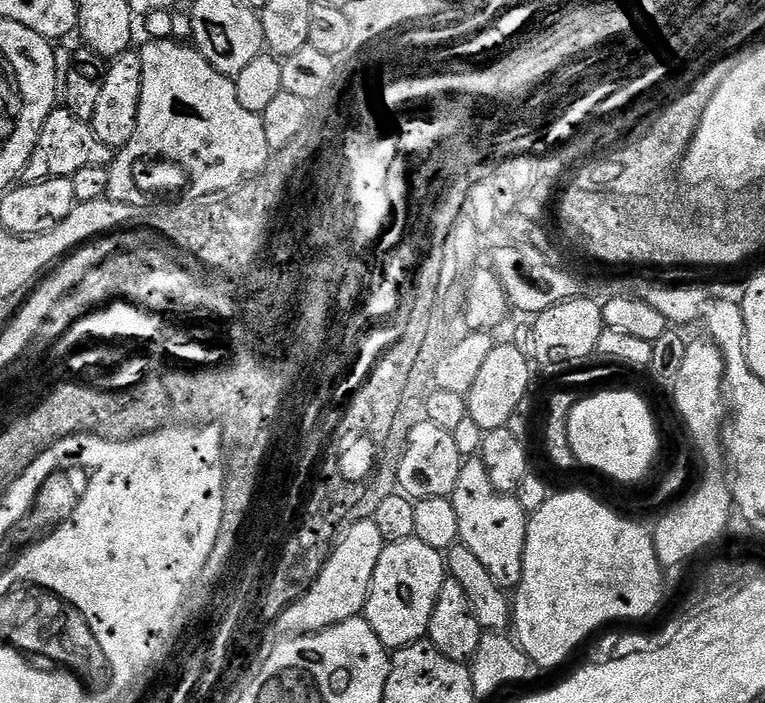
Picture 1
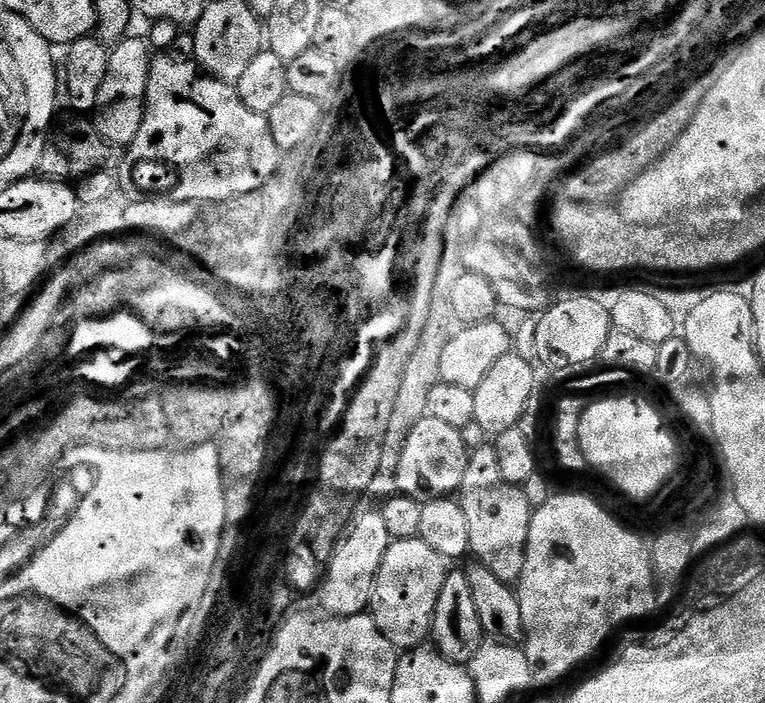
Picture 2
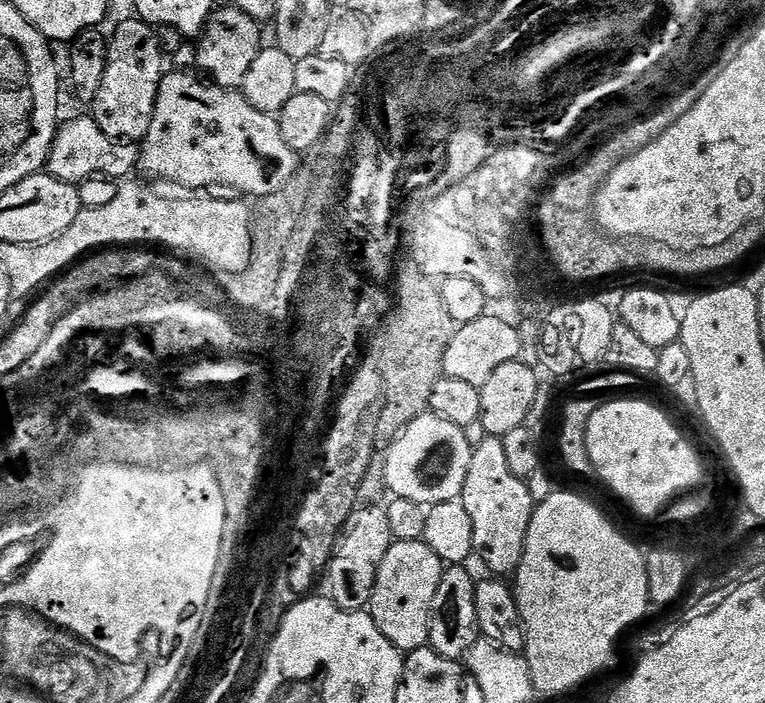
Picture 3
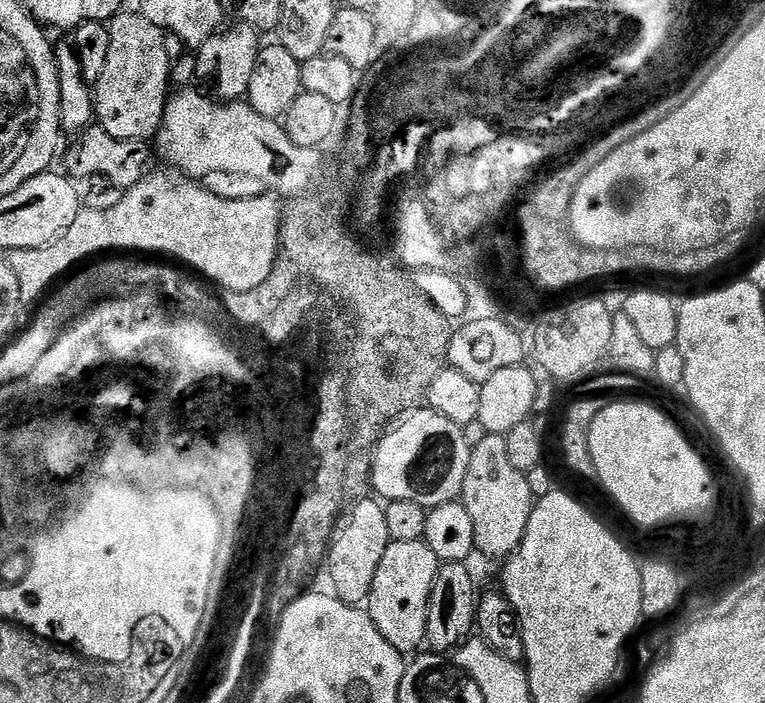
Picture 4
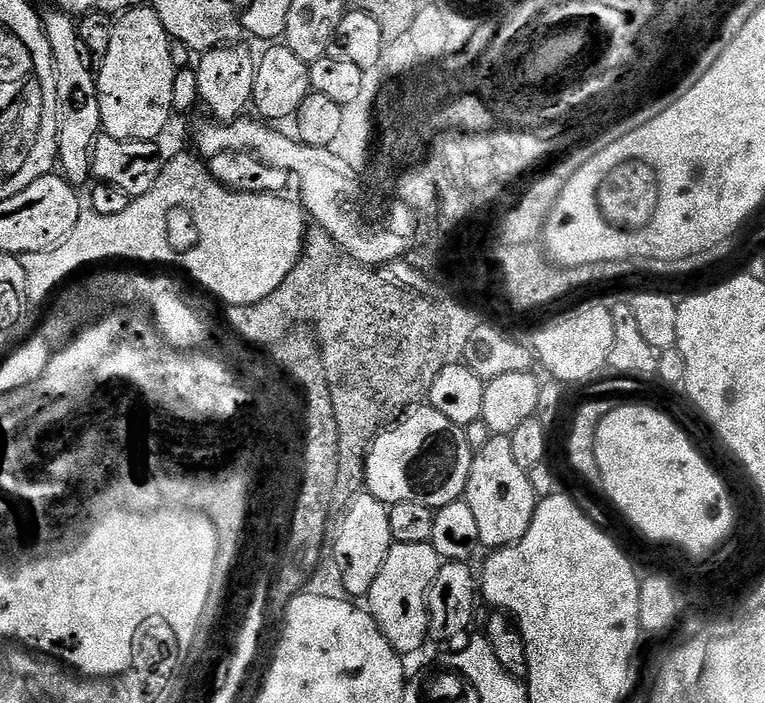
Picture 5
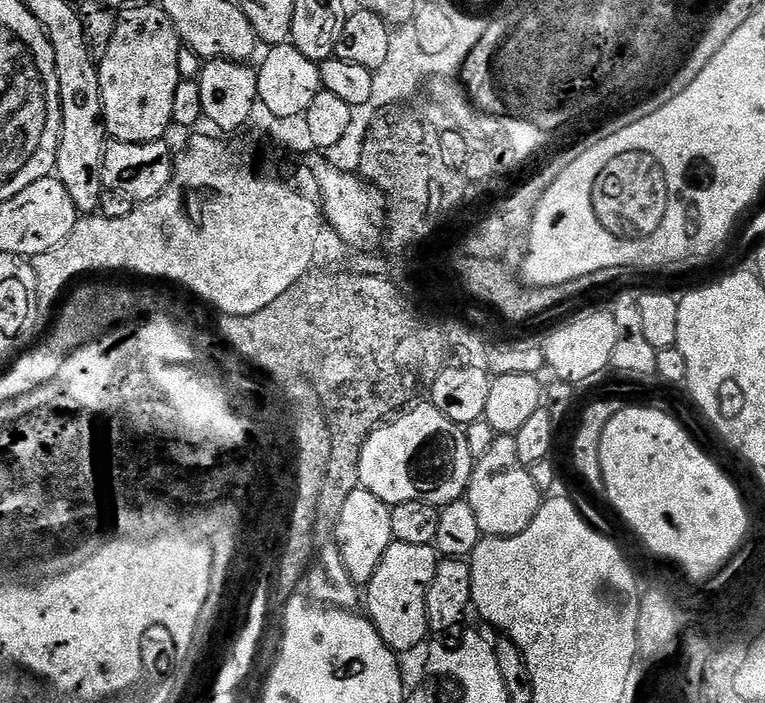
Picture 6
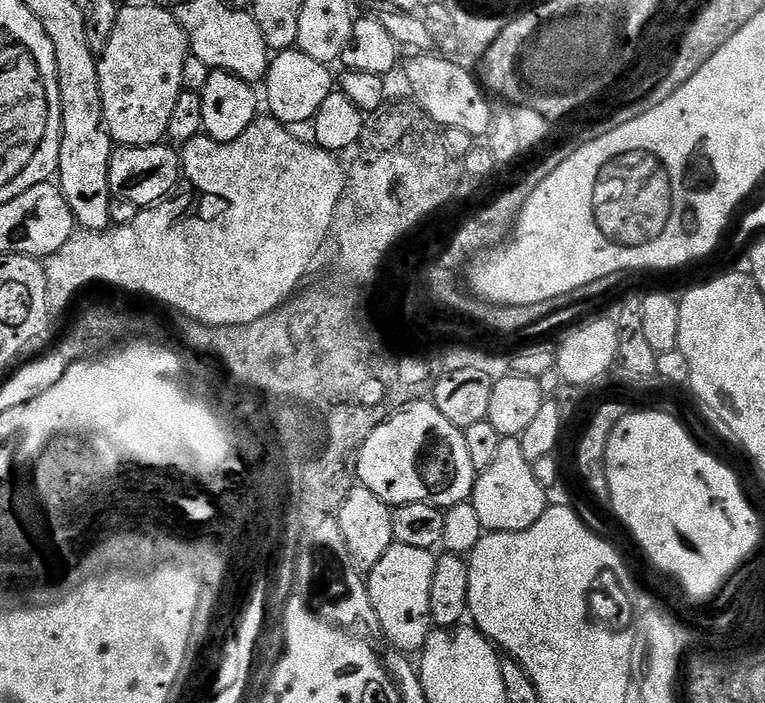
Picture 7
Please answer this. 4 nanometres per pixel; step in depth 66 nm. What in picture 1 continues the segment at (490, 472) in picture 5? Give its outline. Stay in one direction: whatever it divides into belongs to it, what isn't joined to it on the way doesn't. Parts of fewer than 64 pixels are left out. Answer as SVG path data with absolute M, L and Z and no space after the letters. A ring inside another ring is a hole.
M469 456L461 463L450 499L458 513L459 543L465 544L480 559L498 586L514 590L522 578L529 513L522 510L515 495L494 490L494 482L490 482L490 474L479 456Z

